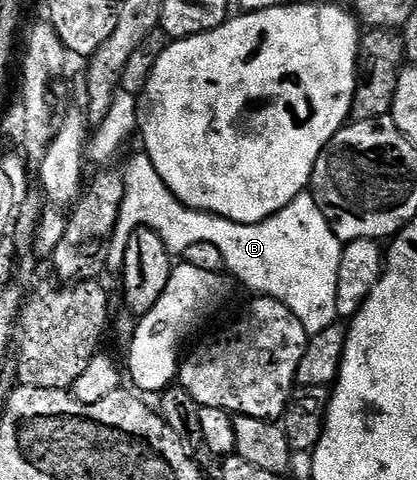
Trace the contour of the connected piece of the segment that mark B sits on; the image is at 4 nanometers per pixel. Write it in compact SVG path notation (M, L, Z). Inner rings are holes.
M138 152L127 162L127 167L122 167L121 173L123 176L123 199L121 200L121 212L117 216L117 228L113 232L113 240L109 248L109 256L107 257L107 270L119 272L123 269L123 261L125 260L125 248L129 244L129 236L133 236L133 232L137 232L143 226L149 228L153 232L157 232L157 236L161 236L161 240L165 240L165 248L173 256L182 256L185 248L189 248L193 244L217 244L217 249L223 257L223 265L226 273L230 275L236 283L240 282L243 286L248 286L249 289L255 290L256 295L265 298L276 298L281 304L285 304L285 308L289 308L293 312L293 316L297 316L297 320L301 320L301 324L305 324L308 335L316 334L317 332L325 332L325 328L329 328L339 318L337 312L337 272L341 268L341 256L343 255L344 243L340 242L339 237L333 232L333 228L325 220L325 216L321 212L321 208L315 203L315 198L309 192L298 194L294 200L285 208L281 208L281 212L277 212L273 216L269 216L263 222L257 224L241 224L234 222L228 218L222 218L217 214L210 214L204 210L194 210L187 206L183 201L175 196L173 192L165 184L165 180L161 180L161 176L157 176L157 168L153 168L153 160L149 160L149 156L145 152Z

